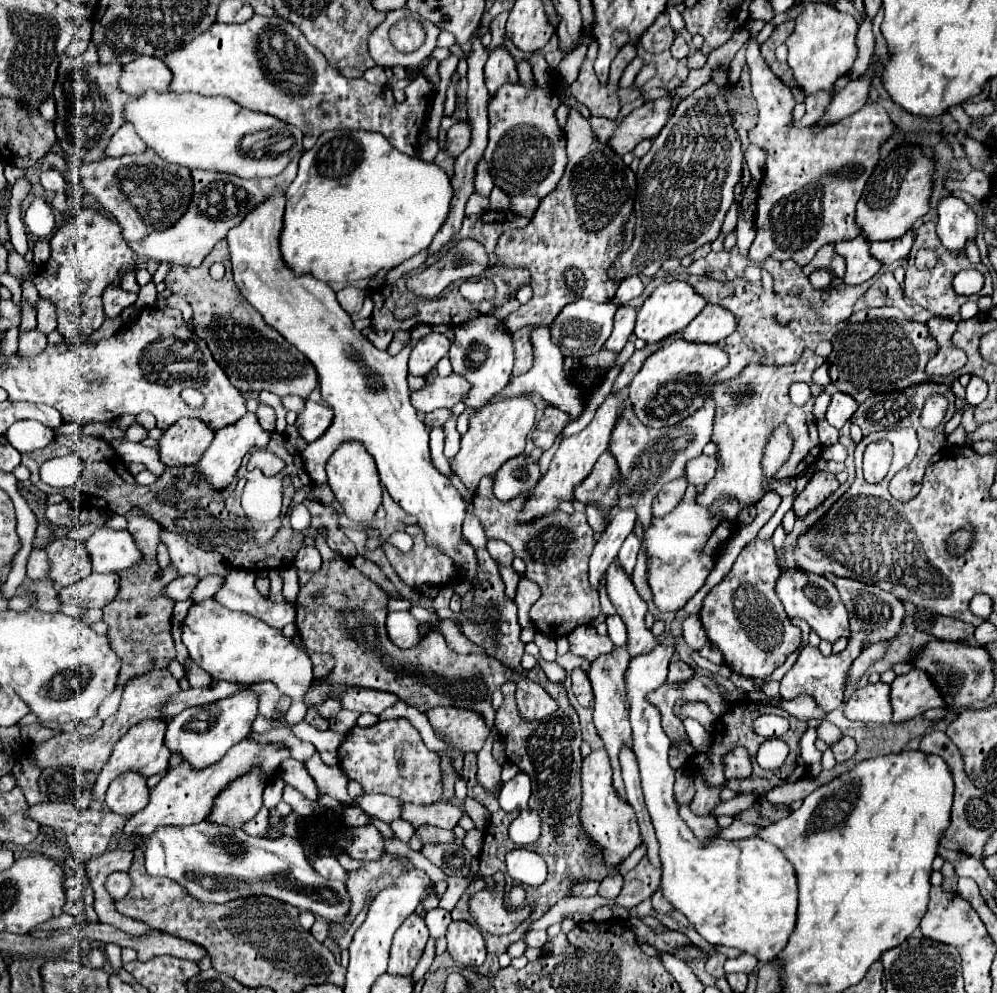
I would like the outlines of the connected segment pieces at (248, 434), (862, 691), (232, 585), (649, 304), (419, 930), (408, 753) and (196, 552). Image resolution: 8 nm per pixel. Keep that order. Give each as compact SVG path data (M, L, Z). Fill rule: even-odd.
M245 414L237 424L231 424L219 432L215 432L215 438L213 442L209 444L209 448L205 450L203 458L197 462L197 472L201 474L201 478L205 480L205 484L209 484L213 490L223 490L227 488L231 482L233 482L233 476L235 472L239 470L241 466L241 460L247 452L253 452L253 450L261 450L269 444L271 440L271 434L265 432L259 422L257 422L257 416L255 414Z
M883 682L867 684L857 688L847 700L843 708L845 718L857 722L877 722L887 724L891 720L891 702L889 702L889 686Z
M233 568L223 584L223 588L213 596L219 604L229 610L241 610L251 614L273 628L285 628L295 622L295 608L289 604L277 604L263 598L255 588L255 574L251 570Z
M665 282L655 288L655 292L645 300L645 304L637 310L635 336L645 340L647 344L661 342L669 336L677 336L685 330L685 326L703 310L707 302L695 294L695 290L687 282Z
M413 912L395 932L387 972L393 976L411 974L425 950L427 940L429 940L429 930L425 926L425 920L419 918L417 912Z
M407 718L383 720L371 728L355 726L339 746L339 764L367 794L391 794L405 802L419 802L419 798L405 796L421 796L421 804L441 800L443 790L437 752L425 748L419 732ZM397 750L403 752L401 760L395 758Z
M161 530L161 542L167 544L169 554L171 554L171 564L175 564L175 568L179 570L181 576L195 574L199 578L205 578L209 574L227 574L229 572L229 564L225 562L225 558L221 554L201 550L201 548L189 544L179 534Z

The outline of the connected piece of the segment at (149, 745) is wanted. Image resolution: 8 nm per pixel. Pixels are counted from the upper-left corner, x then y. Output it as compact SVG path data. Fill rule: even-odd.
M149 720L149 722L139 722L137 726L133 726L133 728L115 744L115 748L113 748L109 760L107 760L105 766L99 770L97 780L95 780L95 784L93 784L93 790L91 790L93 800L97 800L97 802L103 804L103 800L105 800L103 794L105 794L107 786L109 786L119 774L137 772L137 774L141 774L141 776L145 776L145 778L149 778L149 776L153 776L153 774L163 774L163 772L167 770L167 762L169 762L169 758L171 758L171 752L167 750L167 746L163 746L165 728L167 728L165 722L151 722L151 720Z

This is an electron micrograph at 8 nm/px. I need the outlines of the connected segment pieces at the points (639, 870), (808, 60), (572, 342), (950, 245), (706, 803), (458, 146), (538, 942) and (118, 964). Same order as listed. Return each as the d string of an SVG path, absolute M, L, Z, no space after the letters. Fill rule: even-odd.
M643 858L631 872L625 876L625 884L621 888L621 894L617 896L617 904L625 908L633 908L639 902L647 900L659 886L661 868L653 866L649 858Z
M807 4L805 10L795 20L793 34L785 40L785 46L789 50L789 68L795 74L795 80L799 82L801 90L805 94L813 94L819 90L831 92L835 82L849 74L853 60L857 56L855 46L855 34L857 34L857 20L847 14L839 12L827 4Z
M579 300L571 302L571 306L565 306L561 314L551 324L551 340L563 350L565 356L571 358L585 358L589 354L597 354L603 348L603 342L611 336L613 330L613 316L617 306L613 302L597 304L591 300Z
M949 194L947 198L941 198L939 204L937 204L937 236L947 250L965 248L965 242L969 238L977 236L977 216L975 216L975 212L961 198L957 198L953 194Z
M695 778L695 788L697 788L697 794L695 794L695 798L691 800L691 810L693 810L697 816L707 816L707 814L711 814L711 810L721 802L721 800L719 800L721 786L719 786L719 788L711 788L711 786L707 786L703 780Z
M459 122L455 126L449 128L447 132L447 144L445 144L445 152L455 160L467 146L471 140L471 130L467 122Z
M529 930L525 934L525 944L531 948L543 948L545 944L545 932L543 930Z
M109 943L104 947L105 955L109 960L111 966L118 972L123 967L123 962L121 959L121 947L116 944Z

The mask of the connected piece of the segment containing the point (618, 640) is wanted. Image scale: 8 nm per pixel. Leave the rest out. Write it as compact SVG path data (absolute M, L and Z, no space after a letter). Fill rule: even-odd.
M609 616L607 620L607 628L609 628L609 638L615 646L623 646L627 642L627 628L623 624L623 620L619 616Z

